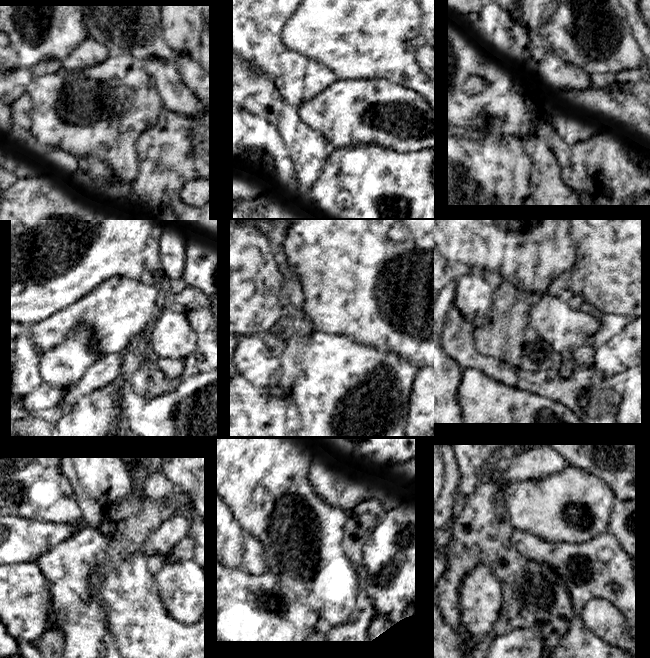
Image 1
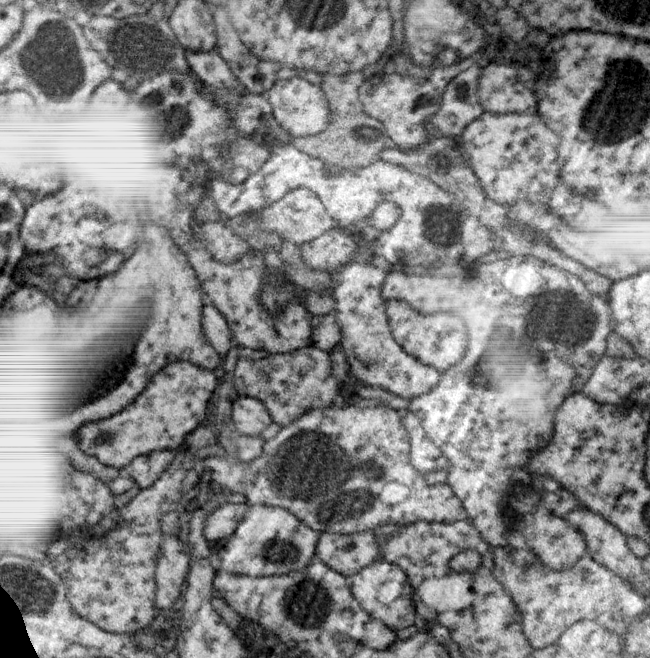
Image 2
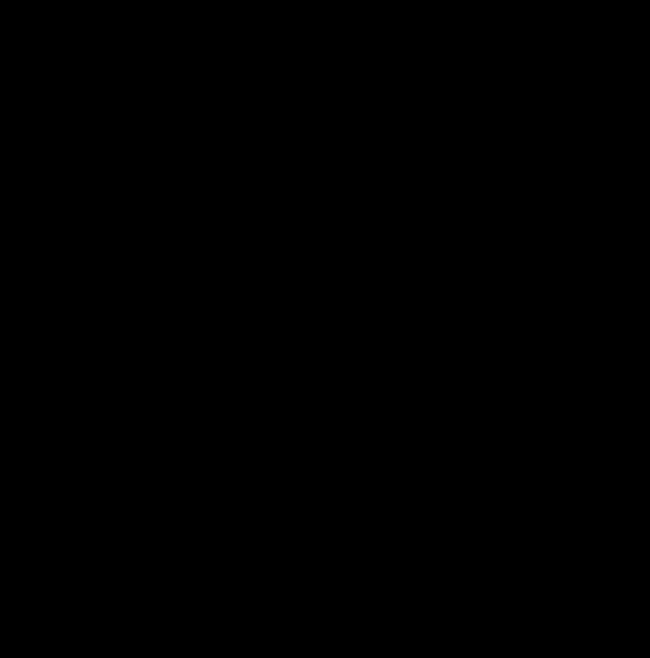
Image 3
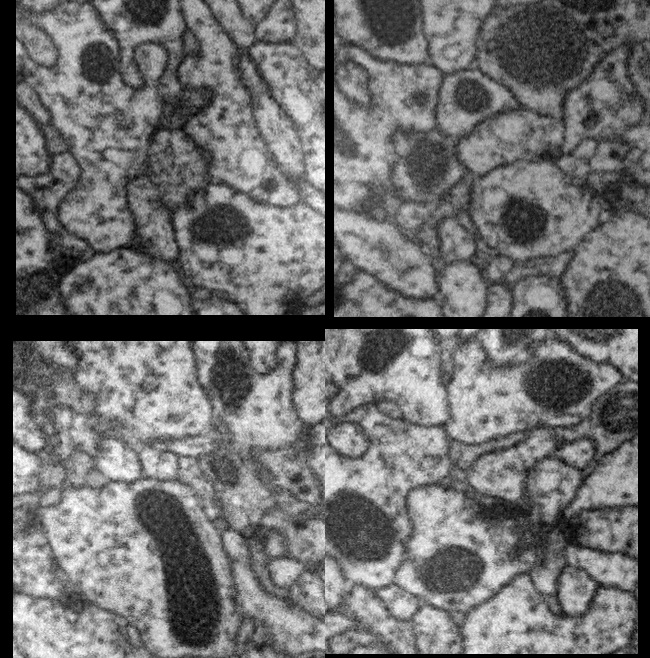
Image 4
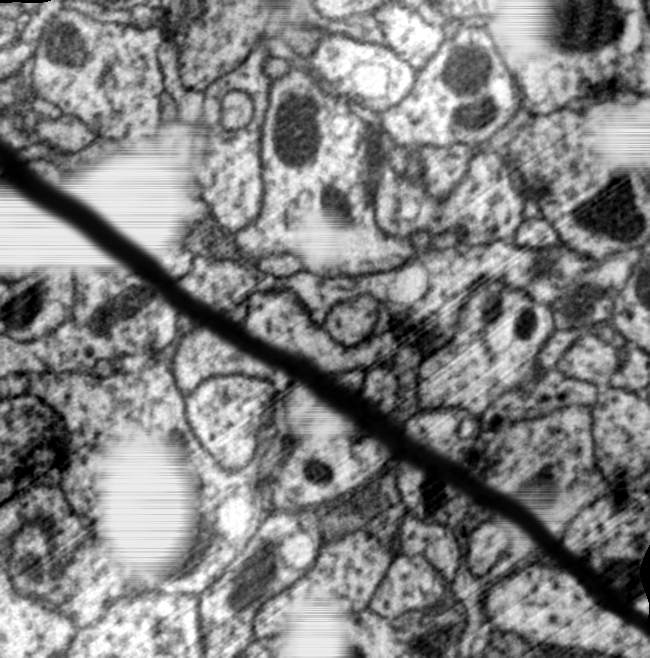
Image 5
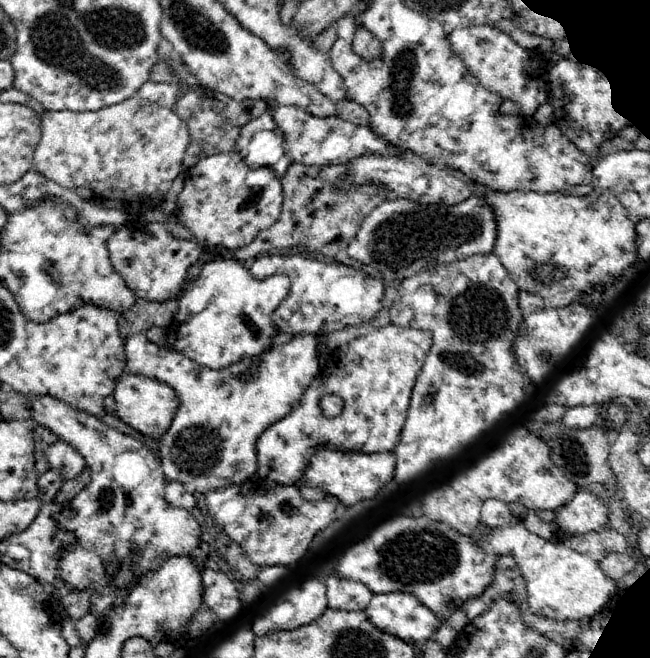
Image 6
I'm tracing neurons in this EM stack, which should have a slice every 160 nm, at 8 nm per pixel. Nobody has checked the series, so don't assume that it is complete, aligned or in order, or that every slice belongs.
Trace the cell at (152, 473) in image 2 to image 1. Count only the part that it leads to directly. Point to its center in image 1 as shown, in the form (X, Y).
(64, 364)

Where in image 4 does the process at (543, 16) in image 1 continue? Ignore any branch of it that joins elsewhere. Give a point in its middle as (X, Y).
(374, 352)

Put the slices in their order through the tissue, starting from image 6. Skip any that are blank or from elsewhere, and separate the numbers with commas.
6, 5, 2, 1, 4

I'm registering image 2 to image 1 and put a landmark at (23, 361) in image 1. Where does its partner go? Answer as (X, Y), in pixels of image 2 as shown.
(113, 456)

